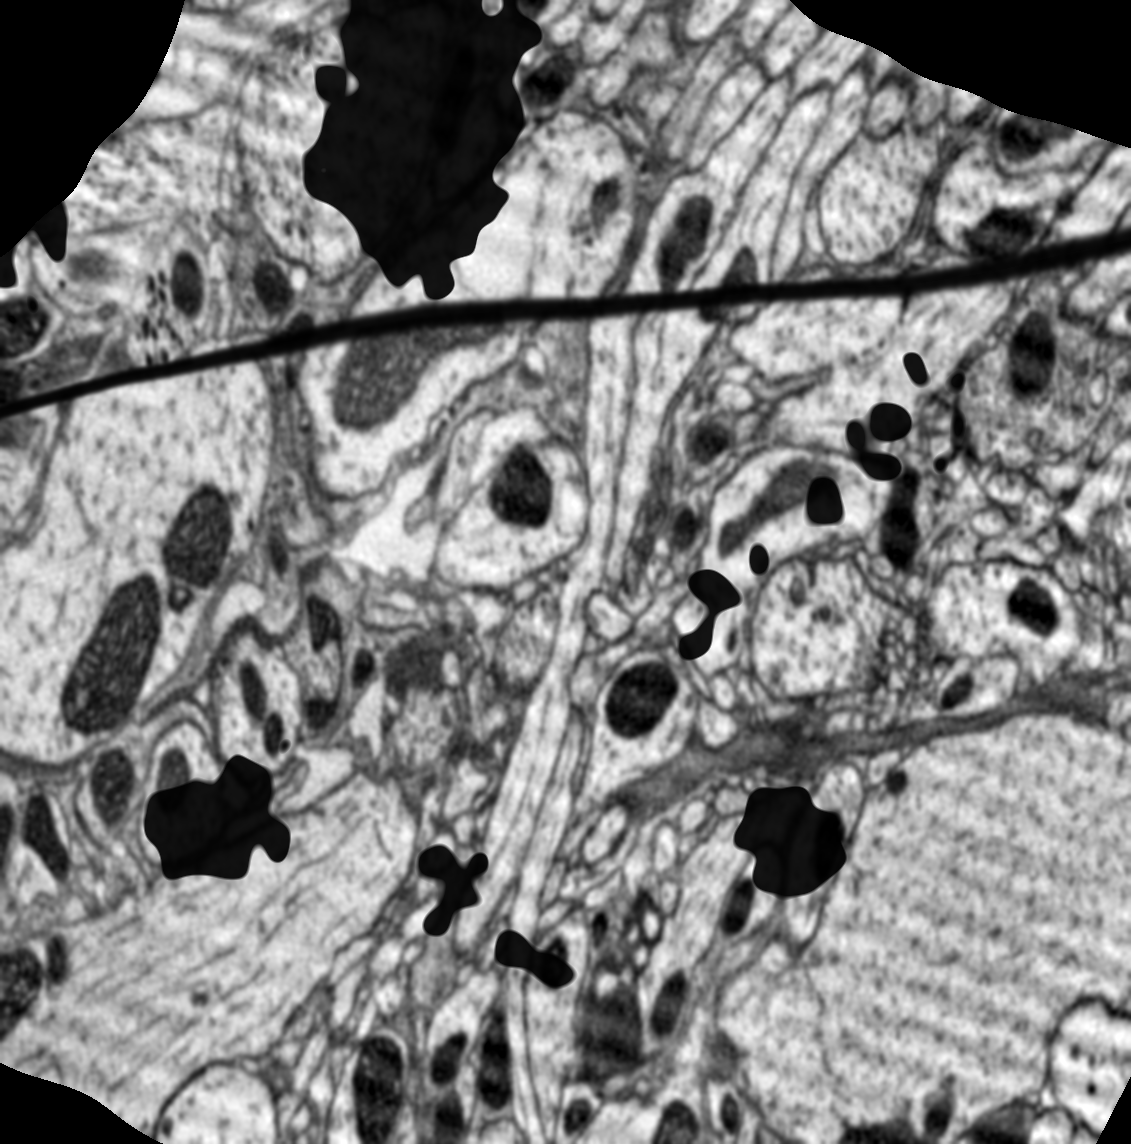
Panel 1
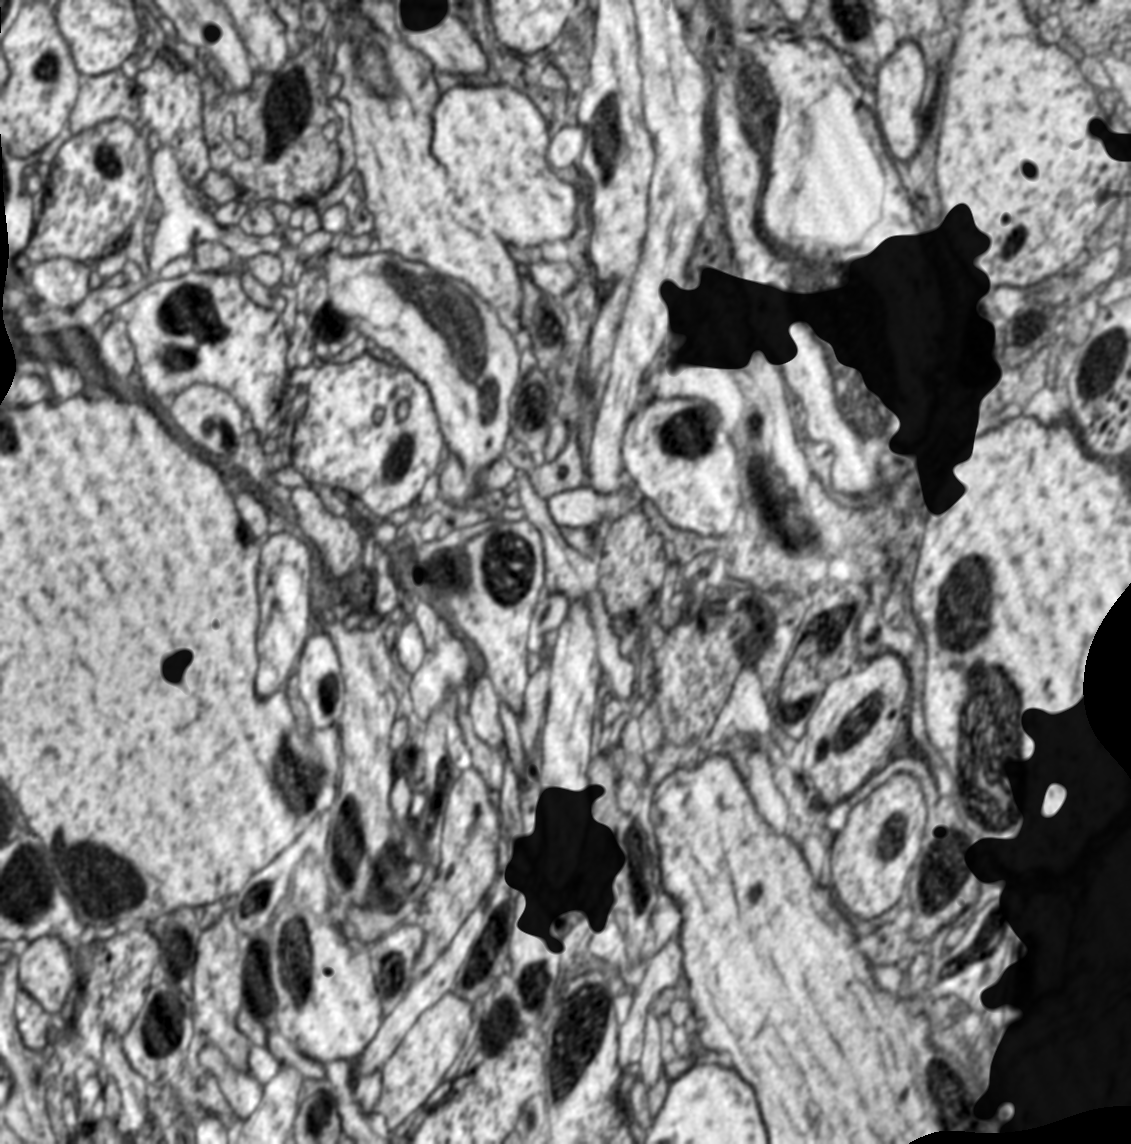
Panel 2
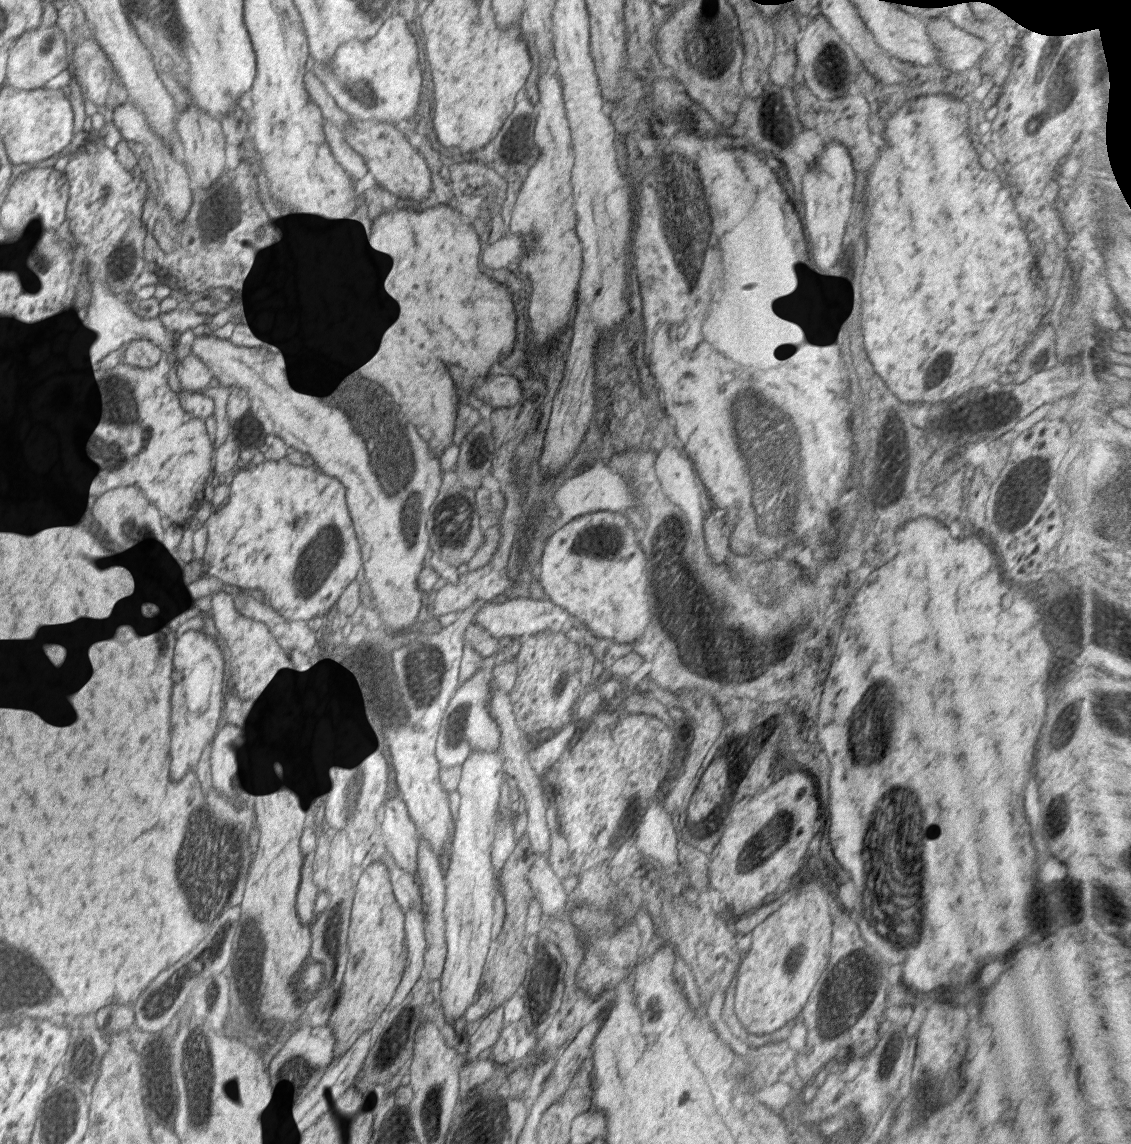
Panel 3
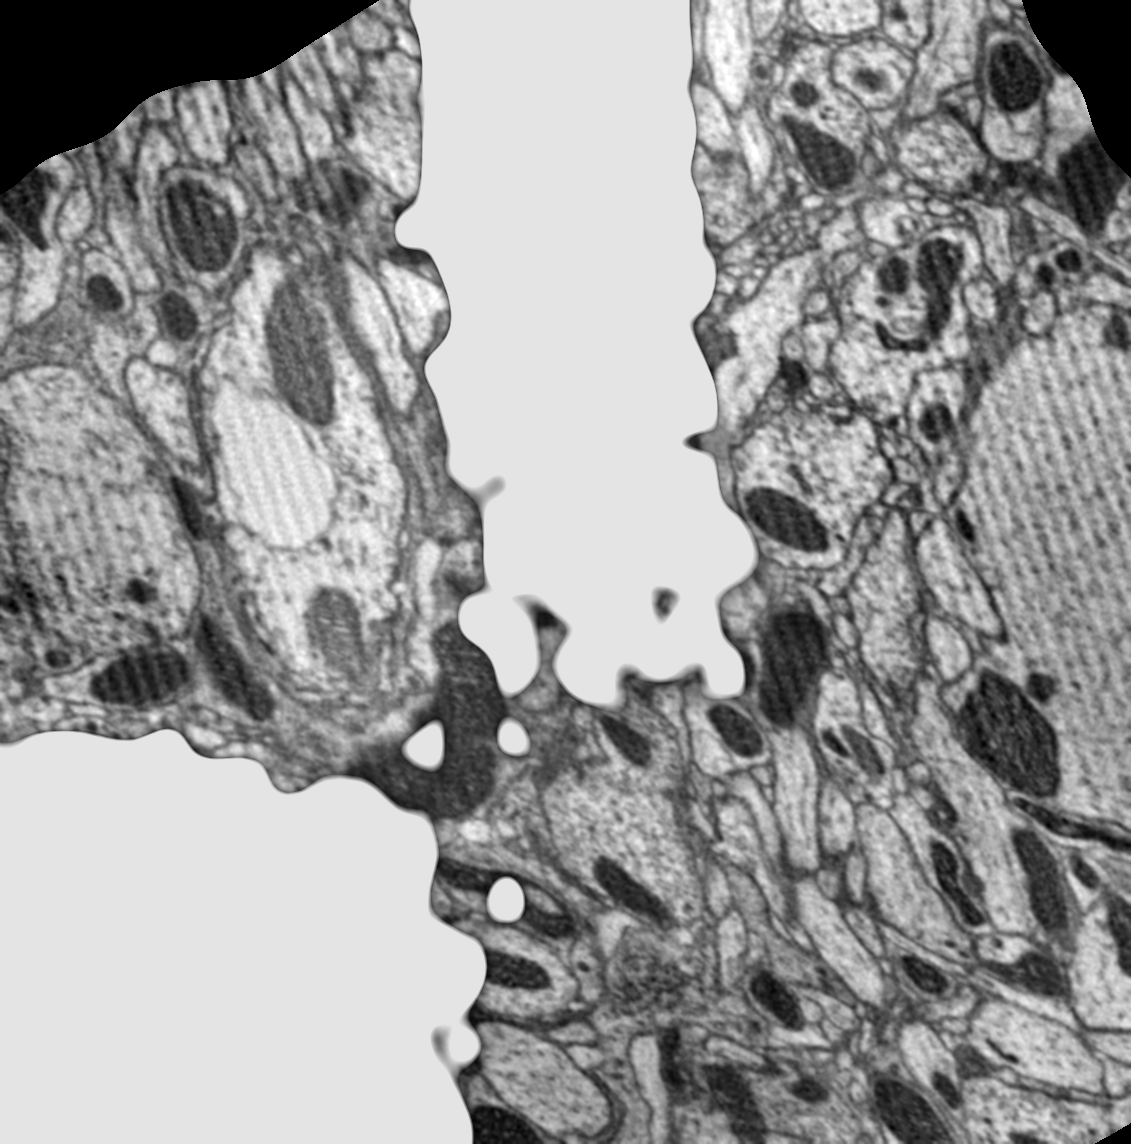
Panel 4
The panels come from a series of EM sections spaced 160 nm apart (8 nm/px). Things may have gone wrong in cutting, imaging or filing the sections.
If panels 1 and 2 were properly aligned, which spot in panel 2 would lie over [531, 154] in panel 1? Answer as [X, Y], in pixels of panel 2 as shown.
[855, 93]

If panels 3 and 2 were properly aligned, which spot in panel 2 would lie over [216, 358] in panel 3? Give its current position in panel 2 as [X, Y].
[281, 268]

